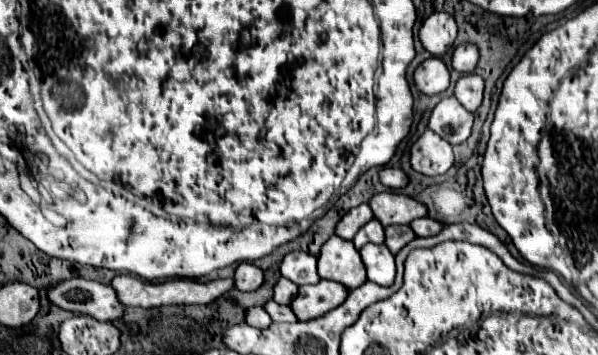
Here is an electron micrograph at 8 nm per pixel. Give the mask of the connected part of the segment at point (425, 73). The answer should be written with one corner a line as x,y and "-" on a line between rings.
438,56
428,58
414,70
414,86
426,96
444,92
448,84
450,84
450,70

